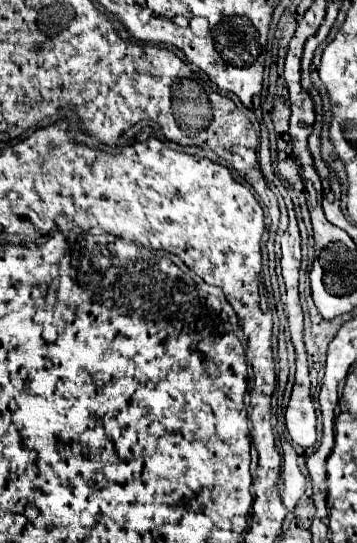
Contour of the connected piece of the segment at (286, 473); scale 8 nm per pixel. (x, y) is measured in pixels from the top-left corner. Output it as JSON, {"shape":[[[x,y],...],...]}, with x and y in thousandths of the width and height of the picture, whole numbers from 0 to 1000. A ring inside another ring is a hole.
{"shape":[[[793,808],[787,816],[787,834],[793,834],[793,856],[787,856],[787,882],[793,882],[793,908],[787,908],[787,919],[793,919],[793,930],[821,941],[838,926],[838,919],[849,915],[854,908],[854,893],[860,893],[860,882],[854,875],[843,871],[838,856],[832,856],[832,834],[826,827],[815,823],[810,812]]]}

